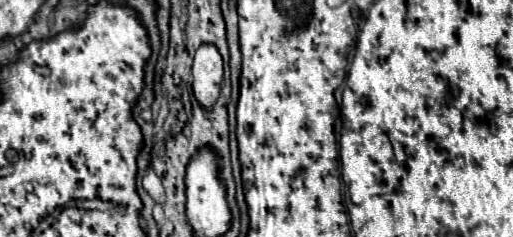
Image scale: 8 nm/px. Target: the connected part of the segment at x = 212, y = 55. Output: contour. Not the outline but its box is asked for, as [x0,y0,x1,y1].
[193,43,223,107]

